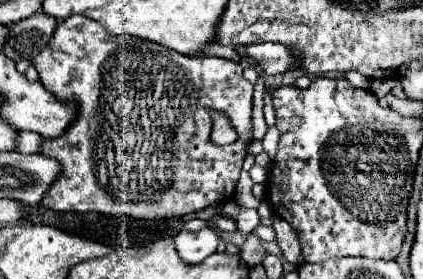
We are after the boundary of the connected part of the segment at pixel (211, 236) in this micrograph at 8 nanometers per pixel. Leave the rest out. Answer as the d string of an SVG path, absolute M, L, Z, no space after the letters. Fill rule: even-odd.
M202 227L200 231L180 231L174 239L178 255L186 263L200 263L208 255L216 253L218 233L212 227Z

